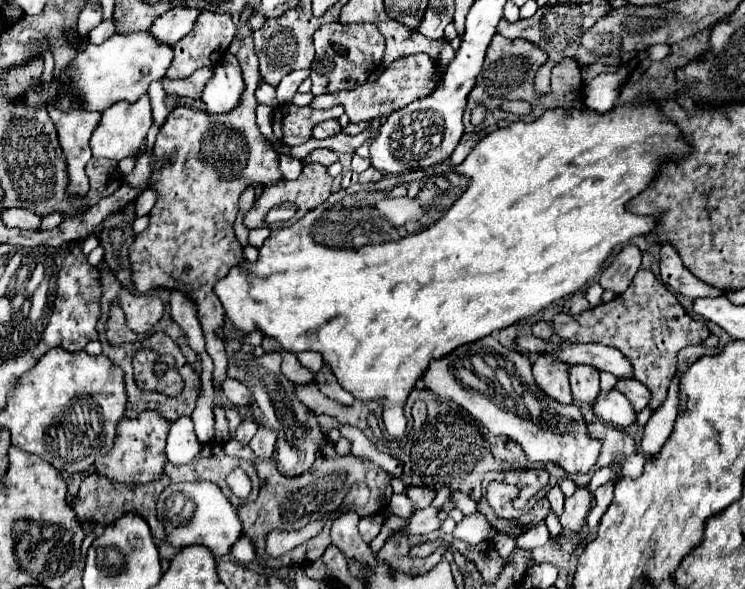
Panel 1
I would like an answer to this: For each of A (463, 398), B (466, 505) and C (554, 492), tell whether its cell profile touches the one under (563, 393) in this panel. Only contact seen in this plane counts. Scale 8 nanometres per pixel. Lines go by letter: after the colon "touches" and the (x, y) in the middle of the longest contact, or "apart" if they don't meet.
A: touches (542, 390)
B: apart
C: apart

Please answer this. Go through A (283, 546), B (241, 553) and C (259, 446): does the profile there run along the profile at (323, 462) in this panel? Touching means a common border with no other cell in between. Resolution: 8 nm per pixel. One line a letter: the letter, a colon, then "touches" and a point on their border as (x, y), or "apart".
A: touches (282, 529)
B: touches (253, 546)
C: touches (262, 458)

